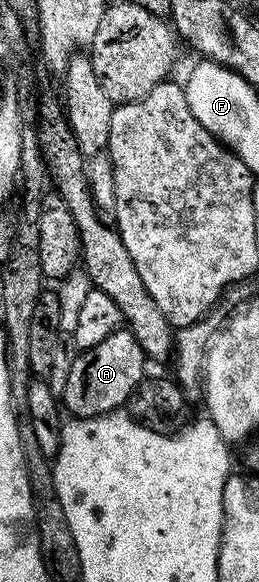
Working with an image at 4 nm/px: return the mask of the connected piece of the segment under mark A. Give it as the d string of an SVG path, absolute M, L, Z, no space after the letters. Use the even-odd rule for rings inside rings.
M122 326L116 332L107 334L107 338L103 338L103 342L99 342L94 348L78 351L74 355L63 397L64 411L73 412L69 414L74 417L84 418L124 409L146 375L145 364L147 365L145 351L141 349L139 342L135 342L135 334L128 327Z

